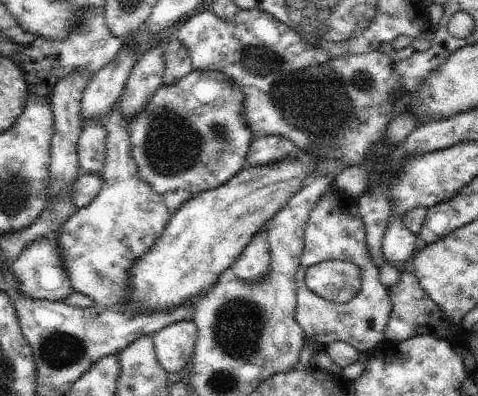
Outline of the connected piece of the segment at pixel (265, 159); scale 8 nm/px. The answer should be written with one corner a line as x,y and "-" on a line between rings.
286,136
257,137
249,147
246,162
251,167
265,166
299,152
300,150

